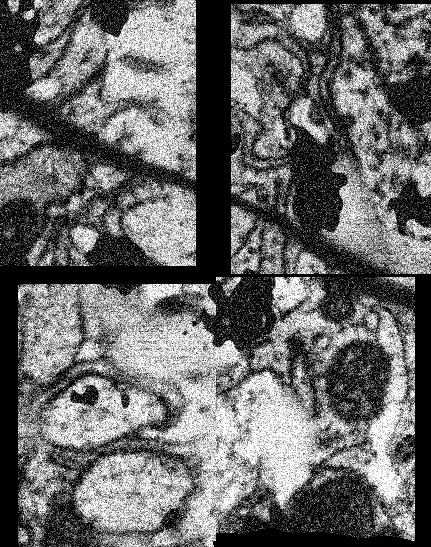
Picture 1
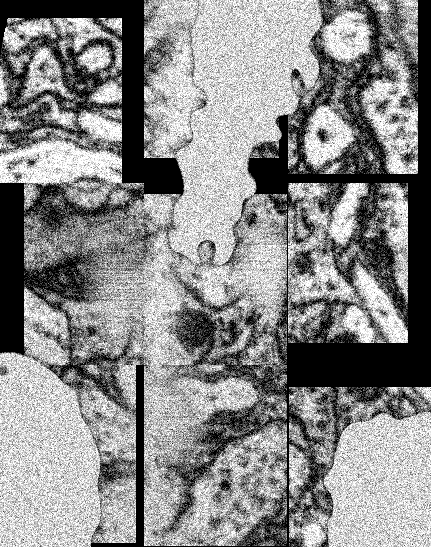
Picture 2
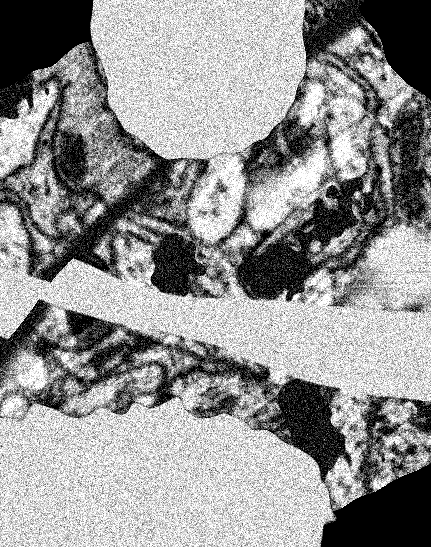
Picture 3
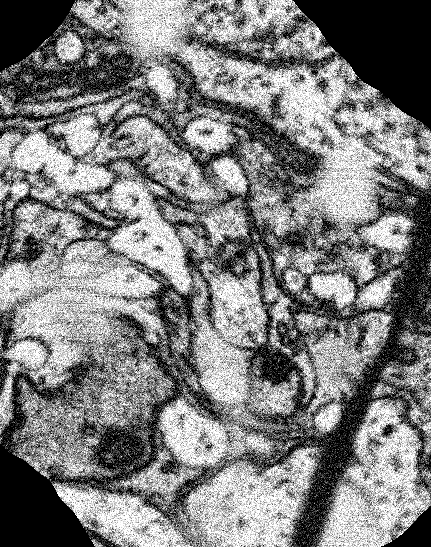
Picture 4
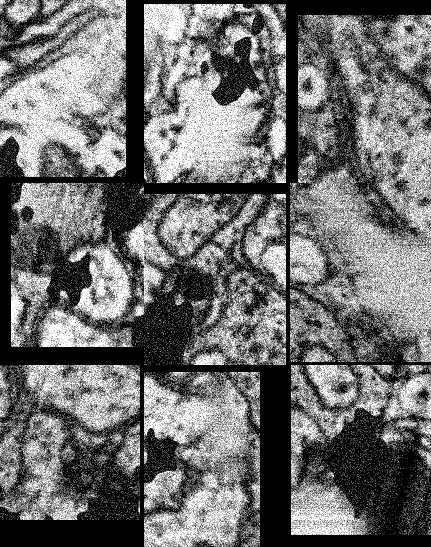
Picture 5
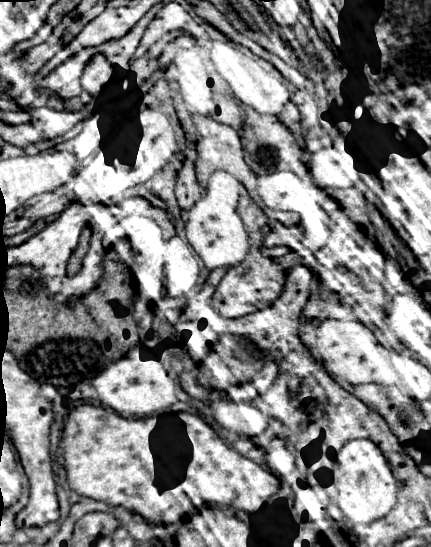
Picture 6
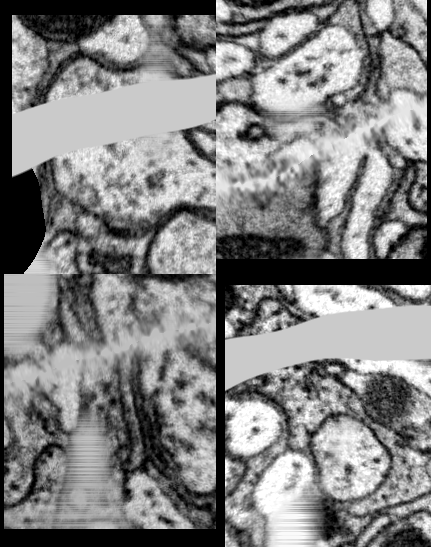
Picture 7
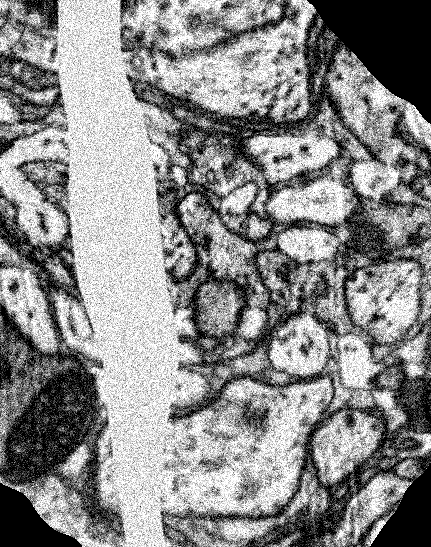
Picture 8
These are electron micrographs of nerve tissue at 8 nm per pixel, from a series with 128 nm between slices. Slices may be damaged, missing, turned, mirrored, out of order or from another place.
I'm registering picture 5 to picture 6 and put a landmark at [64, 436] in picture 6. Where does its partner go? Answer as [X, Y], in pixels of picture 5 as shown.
[33, 333]

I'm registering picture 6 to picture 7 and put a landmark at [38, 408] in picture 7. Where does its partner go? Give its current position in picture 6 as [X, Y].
[272, 223]

